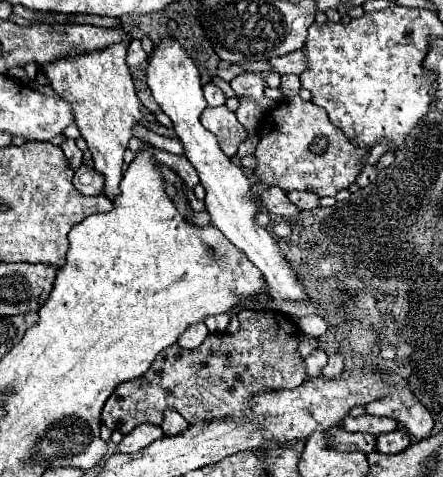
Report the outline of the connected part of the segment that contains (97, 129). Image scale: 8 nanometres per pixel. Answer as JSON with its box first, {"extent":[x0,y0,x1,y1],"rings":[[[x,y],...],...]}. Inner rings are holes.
{"extent":[41,39,157,199],"rings":[[[123,39],[123,41],[115,43],[115,45],[107,45],[105,49],[99,49],[95,53],[79,53],[79,55],[71,55],[71,57],[61,57],[61,59],[55,59],[51,63],[41,65],[43,73],[51,81],[51,87],[55,89],[55,93],[65,97],[71,103],[73,115],[75,115],[75,125],[79,127],[81,137],[87,141],[87,147],[89,147],[89,151],[93,155],[95,171],[105,177],[105,195],[109,199],[113,199],[115,193],[119,191],[119,179],[123,177],[123,173],[121,173],[123,153],[127,149],[129,139],[133,137],[133,133],[131,133],[133,125],[137,125],[137,123],[145,125],[145,121],[157,123],[151,113],[143,111],[143,105],[141,105],[141,101],[139,101],[137,93],[135,93],[131,73],[129,73],[129,67],[125,63],[127,45],[129,45],[129,39]]]}

